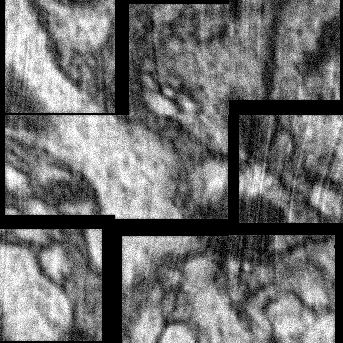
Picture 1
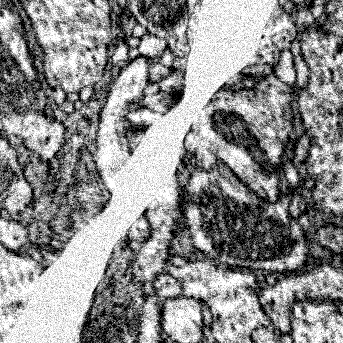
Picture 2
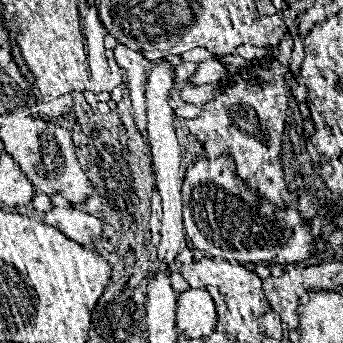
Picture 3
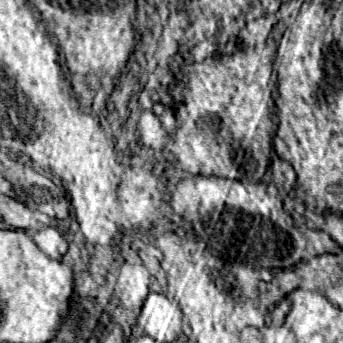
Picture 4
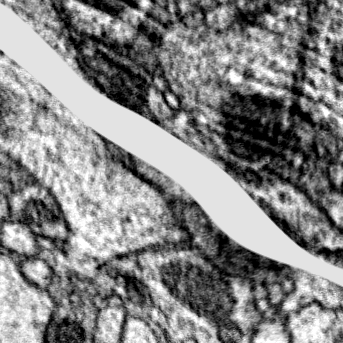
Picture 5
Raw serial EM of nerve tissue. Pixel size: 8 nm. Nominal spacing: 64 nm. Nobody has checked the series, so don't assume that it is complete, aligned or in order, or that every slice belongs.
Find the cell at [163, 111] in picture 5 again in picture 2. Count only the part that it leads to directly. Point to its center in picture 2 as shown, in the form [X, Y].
[145, 120]

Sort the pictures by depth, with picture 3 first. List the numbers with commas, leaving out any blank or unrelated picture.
3, 2, 4, 1, 5

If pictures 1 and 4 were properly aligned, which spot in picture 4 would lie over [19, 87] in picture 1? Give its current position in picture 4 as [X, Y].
[1, 77]

